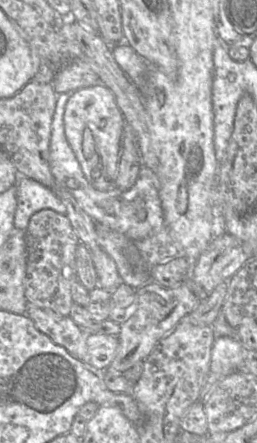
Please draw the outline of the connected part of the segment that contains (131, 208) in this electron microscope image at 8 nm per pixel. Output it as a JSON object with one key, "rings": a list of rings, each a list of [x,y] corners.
{"rings":[[[74,92],[62,93],[57,96],[55,111],[51,123],[49,147],[49,163],[53,177],[59,187],[71,192],[81,208],[94,220],[132,241],[148,238],[165,227],[158,183],[154,172],[142,166],[134,185],[122,191],[116,187],[107,191],[94,189],[86,180],[81,166],[69,145],[64,130],[64,112],[69,97]]]}

